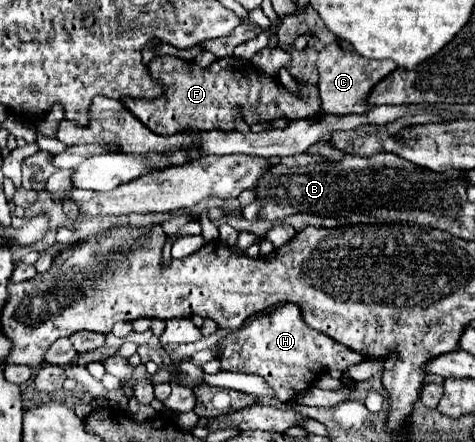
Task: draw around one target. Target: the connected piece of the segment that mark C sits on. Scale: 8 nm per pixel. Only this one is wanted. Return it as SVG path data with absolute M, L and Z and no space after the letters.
M332 41L318 55L318 89L322 99L322 109L326 113L366 113L372 107L366 103L372 87L382 81L388 73L392 73L398 65L394 61L374 61L356 53L356 49L348 41Z

